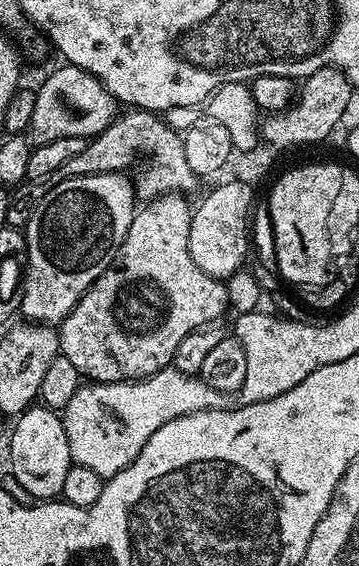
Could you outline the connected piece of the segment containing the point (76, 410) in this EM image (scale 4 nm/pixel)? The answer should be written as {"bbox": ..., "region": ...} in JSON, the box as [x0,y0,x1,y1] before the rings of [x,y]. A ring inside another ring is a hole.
{"bbox":[61,365,225,477],"region":[[[174,365],[147,379],[136,379],[130,383],[91,381],[86,385],[80,385],[77,393],[73,393],[69,405],[61,413],[72,464],[85,469],[93,469],[93,473],[104,477],[121,473],[121,469],[130,465],[137,457],[137,453],[145,449],[145,441],[149,441],[149,437],[153,437],[153,433],[157,433],[161,425],[182,415],[192,415],[195,411],[213,411],[222,408],[224,403],[225,396],[217,389],[210,387],[203,378],[181,373]]]}

